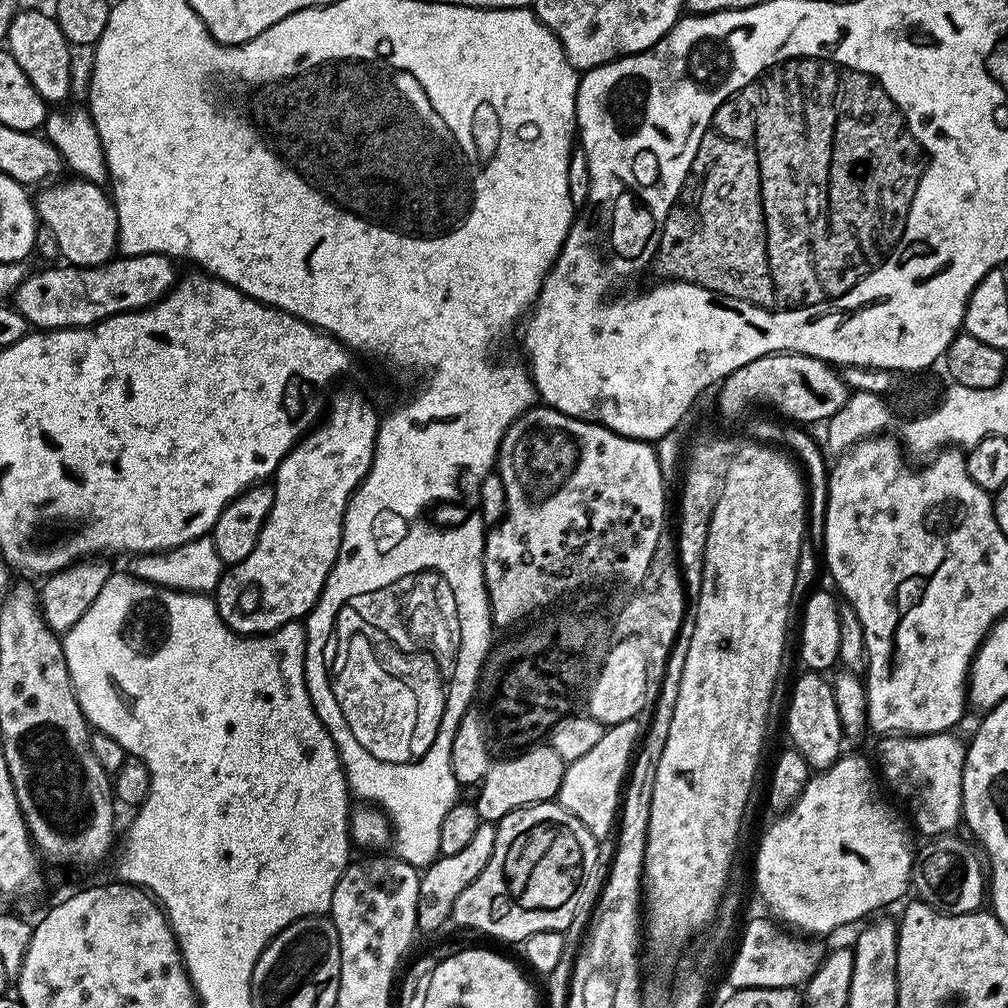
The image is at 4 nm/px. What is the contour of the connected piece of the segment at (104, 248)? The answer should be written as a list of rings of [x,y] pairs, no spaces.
[[[69,179],[49,183],[37,191],[40,193],[35,193],[36,215],[39,223],[50,226],[51,232],[55,233],[60,255],[69,265],[97,268],[99,264],[108,263],[118,252],[120,227],[116,206],[101,185],[92,184],[86,179]]]

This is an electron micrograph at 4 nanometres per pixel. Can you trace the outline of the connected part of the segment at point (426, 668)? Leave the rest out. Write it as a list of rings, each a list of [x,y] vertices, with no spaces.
[[[346,610],[346,634],[342,632],[334,632],[334,646],[344,646],[344,638],[348,638],[348,630],[350,626],[358,626],[358,628],[366,628],[368,632],[368,650],[370,654],[386,654],[386,658],[390,660],[388,668],[390,672],[398,674],[400,678],[404,678],[410,688],[414,688],[414,696],[418,696],[418,700],[426,700],[428,704],[420,704],[420,716],[418,716],[418,724],[416,724],[416,730],[412,730],[412,742],[410,742],[410,758],[406,756],[404,758],[404,764],[410,763],[413,760],[419,760],[424,754],[428,751],[431,746],[431,743],[435,740],[435,735],[438,732],[439,723],[442,722],[443,710],[446,709],[446,698],[447,694],[446,689],[446,680],[442,675],[442,665],[438,662],[434,662],[432,656],[408,656],[407,654],[400,654],[396,650],[388,650],[384,652],[384,644],[388,642],[388,630],[384,630],[382,626],[364,626],[364,622],[352,612],[352,610]]]

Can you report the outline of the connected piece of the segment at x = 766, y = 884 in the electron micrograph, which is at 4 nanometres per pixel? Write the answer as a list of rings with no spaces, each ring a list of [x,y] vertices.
[[[841,755],[840,759],[835,760],[830,767],[823,769],[819,774],[813,775],[809,779],[807,786],[805,786],[804,793],[794,801],[791,808],[787,809],[783,814],[777,815],[780,817],[765,830],[764,837],[760,840],[760,849],[756,852],[756,866],[754,862],[754,886],[756,882],[756,888],[760,891],[760,896],[764,899],[765,906],[773,912],[769,913],[777,921],[783,922],[789,929],[799,930],[801,933],[811,934],[816,938],[824,938],[827,932],[832,932],[835,928],[842,927],[843,924],[852,924],[855,920],[860,919],[860,921],[863,921],[865,918],[884,910],[879,910],[879,908],[884,908],[887,904],[894,903],[895,900],[901,899],[900,901],[903,901],[905,899],[905,897],[903,898],[904,891],[907,893],[912,883],[912,861],[914,859],[914,848],[908,845],[909,825],[899,811],[896,813],[884,801],[885,793],[882,791],[882,788],[882,793],[880,793],[879,787],[881,788],[881,785],[878,783],[878,776],[874,771],[873,765],[871,768],[860,756]]]

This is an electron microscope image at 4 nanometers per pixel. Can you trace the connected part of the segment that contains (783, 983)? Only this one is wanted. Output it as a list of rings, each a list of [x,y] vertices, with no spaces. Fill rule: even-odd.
[[[775,919],[752,920],[744,928],[744,937],[736,948],[736,957],[728,968],[729,989],[794,988],[807,984],[824,961],[826,948],[816,938],[805,938],[785,930]]]

